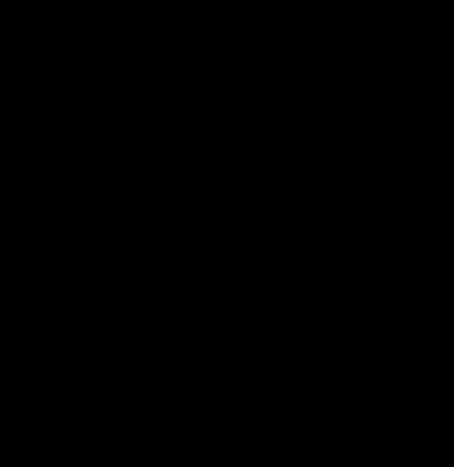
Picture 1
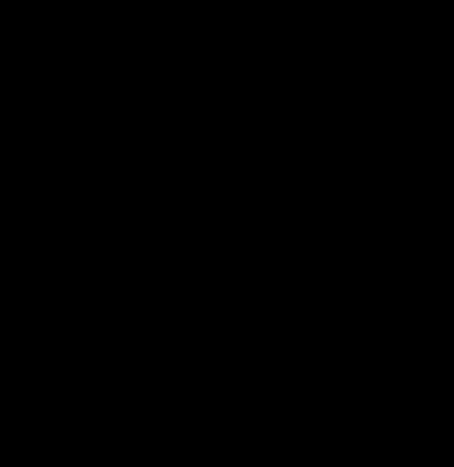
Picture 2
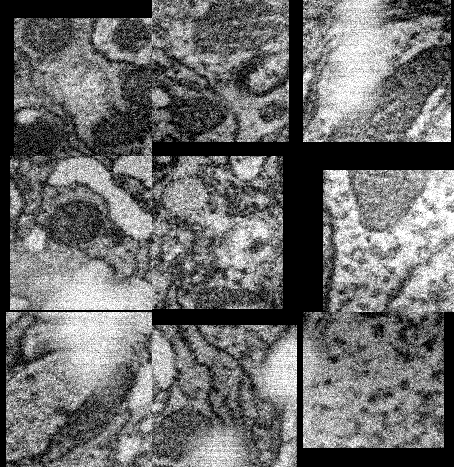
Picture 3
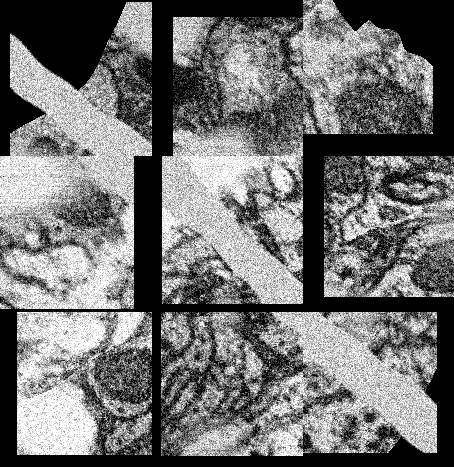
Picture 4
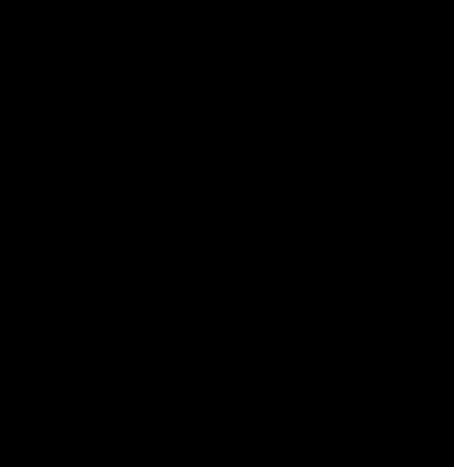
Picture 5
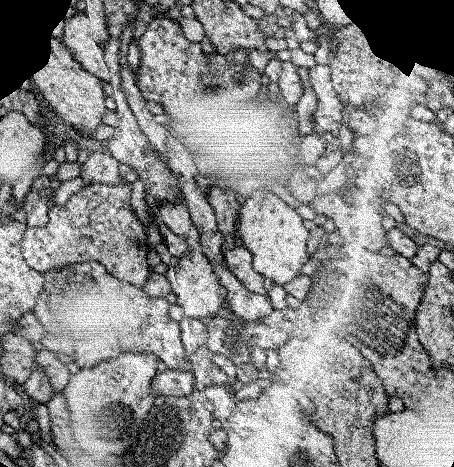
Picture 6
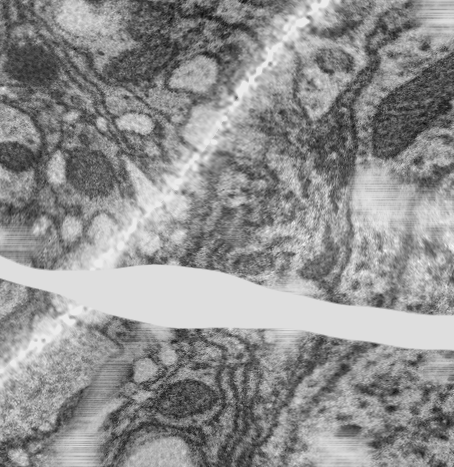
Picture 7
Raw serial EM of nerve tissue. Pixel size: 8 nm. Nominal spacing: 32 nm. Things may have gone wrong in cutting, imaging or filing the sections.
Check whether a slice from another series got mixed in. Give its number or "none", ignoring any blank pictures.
6

